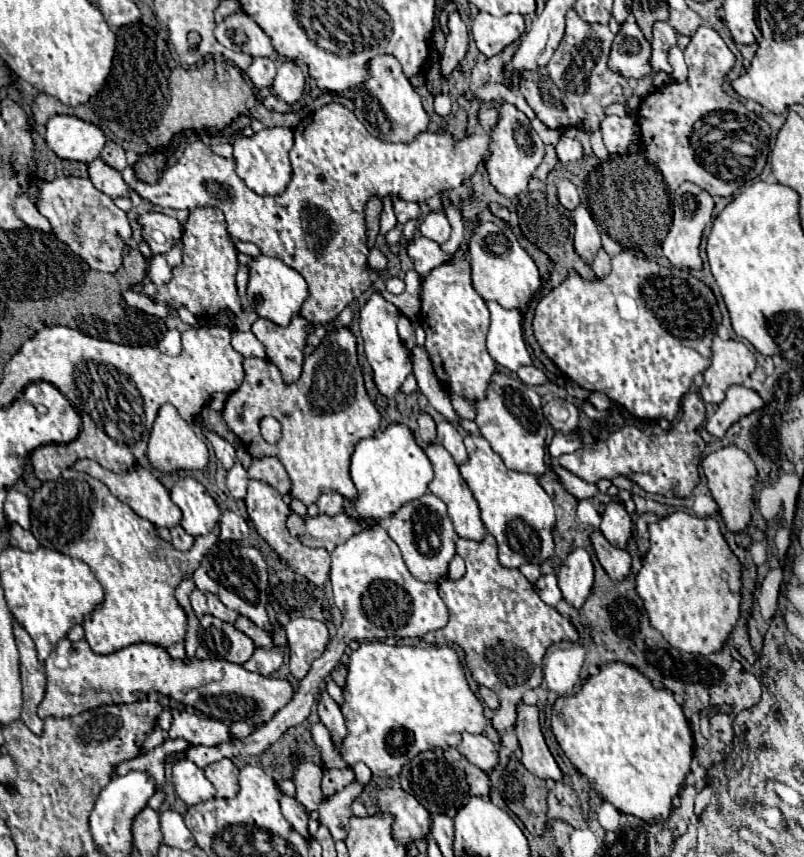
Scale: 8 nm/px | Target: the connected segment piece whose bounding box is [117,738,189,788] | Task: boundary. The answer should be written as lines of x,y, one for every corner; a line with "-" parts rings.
177,738
173,742
163,742
159,744
157,748
133,758
133,760
127,760
123,764
119,764
117,768
117,774
127,774
129,770
143,770
147,772
151,778
155,778
157,782
157,788
163,786
165,782
165,762
167,762
167,756
179,752
179,750
187,750
189,748
189,742

